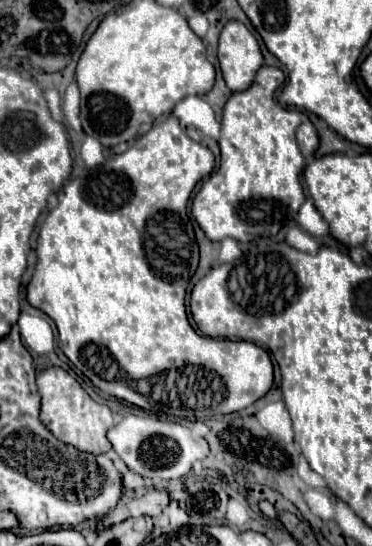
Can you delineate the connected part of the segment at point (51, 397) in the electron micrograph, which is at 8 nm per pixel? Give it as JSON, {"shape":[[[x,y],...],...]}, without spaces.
{"shape":[[[52,367],[38,375],[36,385],[38,385],[40,397],[42,397],[40,419],[42,419],[44,427],[48,427],[48,431],[52,431],[52,435],[56,435],[56,439],[76,447],[78,451],[94,453],[94,455],[100,455],[100,453],[106,453],[112,449],[112,445],[106,439],[106,431],[114,425],[112,411],[106,405],[96,403],[80,387],[80,383],[74,377],[70,377],[62,367]]]}

